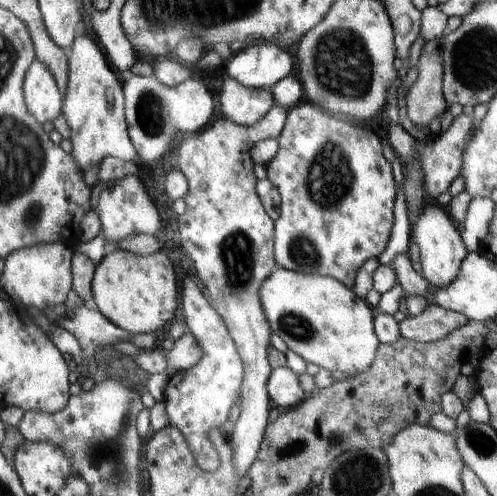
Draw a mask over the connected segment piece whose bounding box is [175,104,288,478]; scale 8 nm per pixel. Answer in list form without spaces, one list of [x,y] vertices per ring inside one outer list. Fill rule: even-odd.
[[[275,104],[255,125],[243,127],[227,118],[185,136],[179,144],[175,167],[186,177],[188,190],[184,214],[178,217],[180,246],[194,263],[196,276],[208,288],[215,311],[222,317],[244,365],[240,416],[230,436],[233,463],[241,478],[252,466],[270,418],[267,384],[271,366],[267,359],[271,328],[259,301],[260,285],[277,268],[274,254],[274,221],[264,210],[255,186],[250,149],[258,141],[277,139],[287,112]]]

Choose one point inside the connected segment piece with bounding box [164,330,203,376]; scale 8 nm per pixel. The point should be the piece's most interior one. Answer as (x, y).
(185, 354)

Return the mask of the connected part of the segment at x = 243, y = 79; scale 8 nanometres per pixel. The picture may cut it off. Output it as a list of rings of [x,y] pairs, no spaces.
[[[256,43],[245,47],[229,62],[225,61],[226,72],[231,79],[251,89],[269,89],[278,84],[294,70],[294,57],[273,43]]]

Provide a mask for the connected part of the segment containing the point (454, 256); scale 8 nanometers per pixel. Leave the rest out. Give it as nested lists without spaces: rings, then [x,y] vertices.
[[[430,201],[430,204],[433,206],[424,206],[422,214],[412,227],[411,238],[420,248],[421,275],[431,284],[432,289],[443,289],[458,276],[462,261],[469,252],[458,225],[448,216],[446,207],[438,206],[435,201]]]

